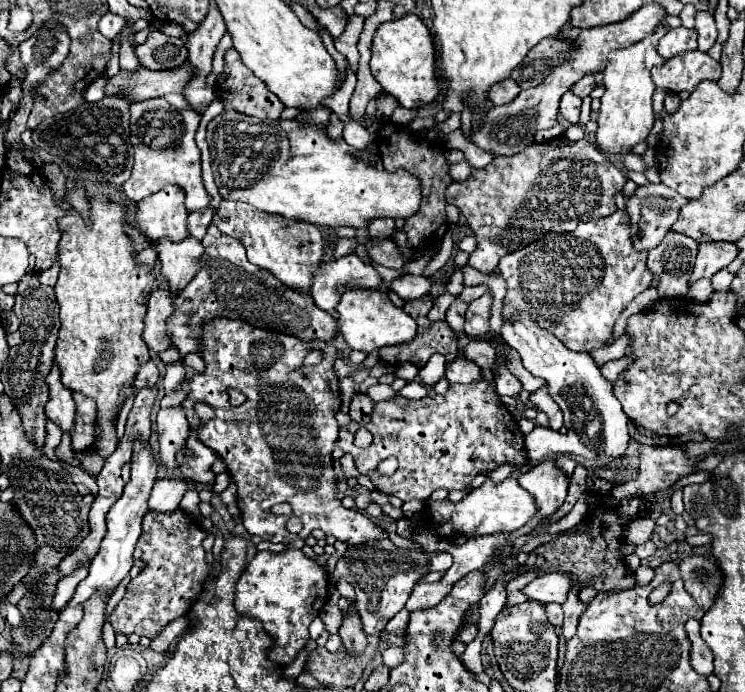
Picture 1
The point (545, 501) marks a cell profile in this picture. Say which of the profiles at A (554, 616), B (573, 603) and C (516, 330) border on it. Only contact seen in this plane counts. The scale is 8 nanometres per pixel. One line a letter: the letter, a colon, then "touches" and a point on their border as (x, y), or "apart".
A: apart
B: apart
C: touches (547, 458)

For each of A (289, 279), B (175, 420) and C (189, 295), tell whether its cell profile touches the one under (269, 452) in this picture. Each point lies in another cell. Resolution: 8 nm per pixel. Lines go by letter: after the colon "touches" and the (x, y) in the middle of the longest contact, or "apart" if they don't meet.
A: apart
B: touches (186, 416)
C: touches (259, 328)

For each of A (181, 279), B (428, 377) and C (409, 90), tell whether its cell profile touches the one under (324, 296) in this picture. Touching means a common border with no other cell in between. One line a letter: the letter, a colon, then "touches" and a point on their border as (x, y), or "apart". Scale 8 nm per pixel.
A: apart
B: apart
C: apart

